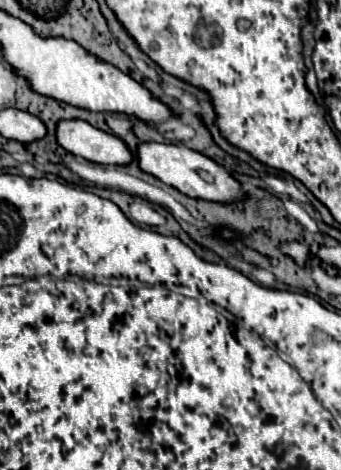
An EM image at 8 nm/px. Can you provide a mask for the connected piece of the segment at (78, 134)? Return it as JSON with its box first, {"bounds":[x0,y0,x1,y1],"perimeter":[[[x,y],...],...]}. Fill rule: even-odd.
{"bounds":[58,121,132,165],"perimeter":[[[60,121],[58,123],[58,143],[76,157],[84,157],[92,163],[102,165],[130,165],[132,153],[128,145],[86,121]]]}

